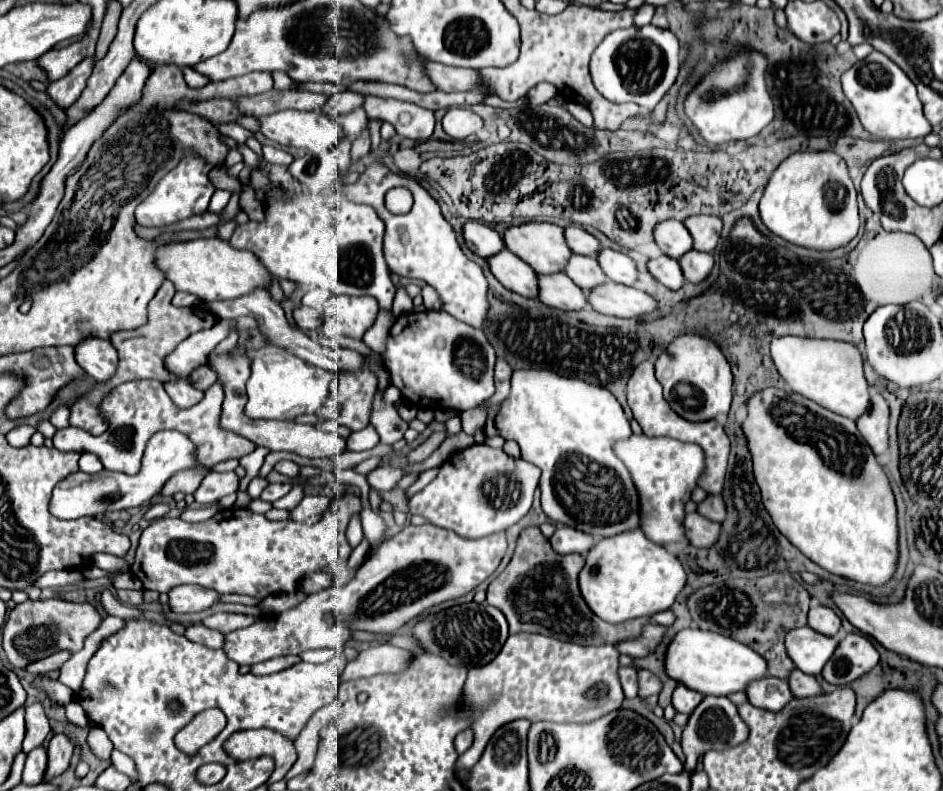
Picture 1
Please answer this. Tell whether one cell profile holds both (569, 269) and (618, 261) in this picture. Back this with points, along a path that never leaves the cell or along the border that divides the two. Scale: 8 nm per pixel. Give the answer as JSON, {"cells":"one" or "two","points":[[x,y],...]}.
{"cells":"two","points":[[595,257],[595,259],[599,262],[600,268],[604,271],[604,274],[609,278],[609,281]]}

